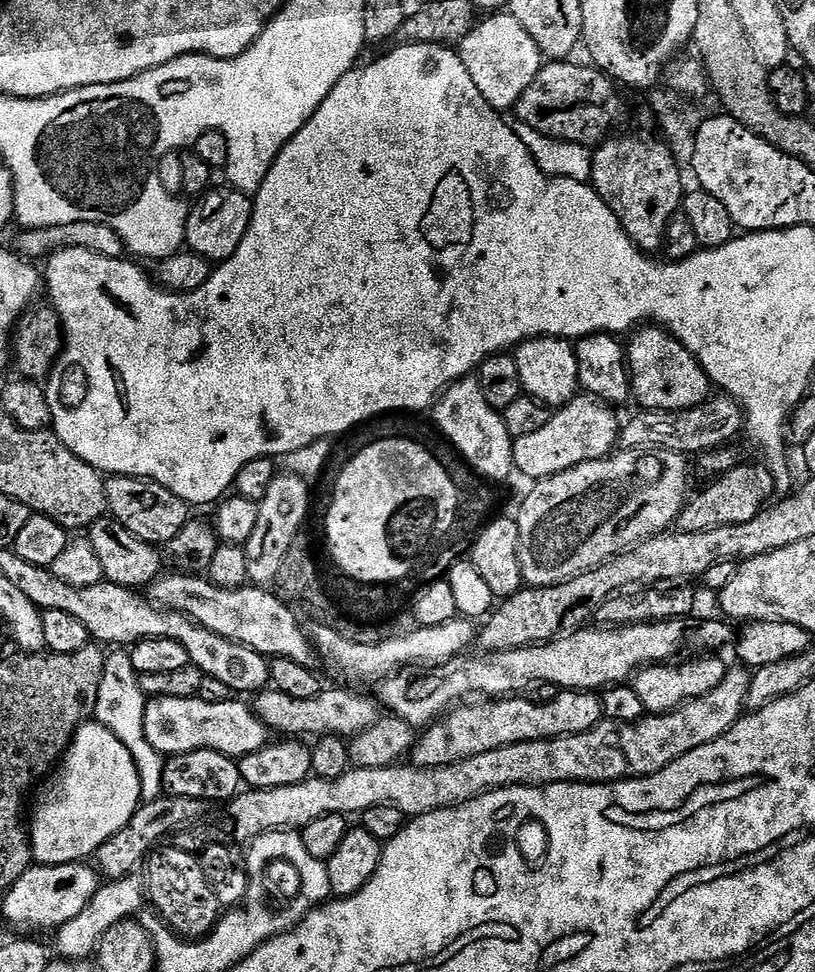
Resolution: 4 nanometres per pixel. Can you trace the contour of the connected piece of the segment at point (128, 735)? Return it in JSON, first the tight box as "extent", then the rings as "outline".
{"extent":[94,650,165,802],"outline":[[[112,650],[107,653],[102,674],[102,686],[98,686],[98,702],[94,713],[95,723],[106,726],[130,750],[130,758],[134,760],[134,767],[138,770],[141,801],[147,802],[161,795],[164,786],[165,757],[146,742],[144,729],[144,706],[146,695],[140,689],[141,677],[134,670],[131,655],[124,650]]]}

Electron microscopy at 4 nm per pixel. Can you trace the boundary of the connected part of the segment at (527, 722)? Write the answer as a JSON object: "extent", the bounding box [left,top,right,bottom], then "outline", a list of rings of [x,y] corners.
{"extent":[410,690,605,768],"outline":[[[560,690],[555,695],[553,700],[548,700],[545,704],[535,704],[532,700],[524,700],[528,698],[488,698],[483,702],[468,702],[463,706],[453,707],[433,720],[423,735],[415,741],[410,752],[411,763],[418,768],[450,766],[454,762],[462,762],[474,758],[478,754],[486,754],[486,750],[498,750],[502,746],[510,746],[518,742],[555,740],[557,736],[573,736],[590,730],[595,724],[605,719],[601,697],[595,691]]]}

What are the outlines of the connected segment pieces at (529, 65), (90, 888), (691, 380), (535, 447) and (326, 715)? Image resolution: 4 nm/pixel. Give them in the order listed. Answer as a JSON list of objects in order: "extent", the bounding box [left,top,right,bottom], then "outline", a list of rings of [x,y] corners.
[{"extent":[458,14,542,110],"outline":[[[492,14],[481,19],[472,31],[466,34],[466,38],[460,41],[458,51],[466,70],[470,70],[470,78],[474,78],[474,86],[478,86],[482,98],[486,98],[486,102],[497,110],[515,109],[518,98],[522,98],[526,86],[534,82],[534,78],[542,67],[542,57],[538,46],[530,38],[530,34],[526,34],[526,30],[522,30],[520,23],[510,14]]]},{"extent":[3,862,102,930],"outline":[[[84,862],[75,864],[36,864],[28,868],[18,882],[3,893],[4,916],[16,928],[50,928],[57,930],[78,917],[86,904],[101,888],[102,877],[95,867]]]},{"extent":[626,326,710,412],"outline":[[[644,326],[633,331],[630,339],[632,341],[628,344],[626,367],[630,377],[631,395],[640,403],[641,409],[681,412],[708,399],[710,381],[704,368],[663,328]]]},{"extent":[513,395,622,481],"outline":[[[577,395],[569,404],[555,409],[540,430],[513,439],[515,471],[524,476],[532,476],[533,481],[538,481],[570,470],[587,460],[604,459],[617,447],[618,433],[622,427],[621,421],[616,421],[612,412],[615,411],[611,407],[595,398]]]},{"extent":[252,688,380,738],"outline":[[[267,688],[258,692],[253,700],[255,700],[252,702],[253,712],[272,732],[278,730],[288,734],[314,734],[313,736],[335,734],[351,738],[380,717],[379,705],[370,696],[368,698],[340,688],[321,689],[316,697],[308,699],[292,698],[280,690]]]}]

